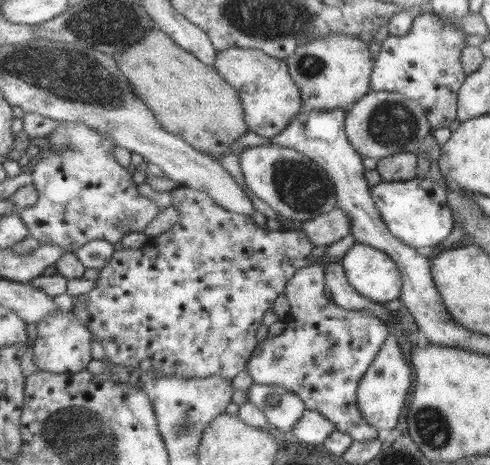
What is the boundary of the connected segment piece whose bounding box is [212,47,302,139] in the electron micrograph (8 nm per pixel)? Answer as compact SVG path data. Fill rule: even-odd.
M227 48L217 51L213 61L217 74L236 91L243 109L243 121L248 130L271 138L289 124L289 120L302 109L299 89L287 72L283 59L273 59L256 49Z

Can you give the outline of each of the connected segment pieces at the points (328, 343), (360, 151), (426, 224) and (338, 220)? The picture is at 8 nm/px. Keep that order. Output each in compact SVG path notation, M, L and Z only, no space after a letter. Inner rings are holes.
M313 263L294 271L293 276L287 280L284 294L290 304L290 310L285 322L287 332L283 332L283 346L279 346L279 340L275 340L275 336L267 335L265 340L259 340L247 359L247 372L253 383L279 385L286 388L303 401L307 410L315 410L329 420L335 430L348 434L353 441L367 442L376 437L377 430L369 426L360 415L355 402L356 388L360 376L365 372L377 349L391 330L367 309L345 310L337 306L330 298L326 298L323 293L325 285L322 274L322 266Z
M369 90L349 106L344 117L343 132L353 150L362 159L414 153L431 131L421 105L400 92Z
M415 176L409 180L382 180L370 186L369 196L388 231L411 248L423 251L434 247L445 239L453 228L446 192L429 178Z
M333 207L329 212L302 220L301 231L312 246L327 246L348 235L348 220L344 212Z

